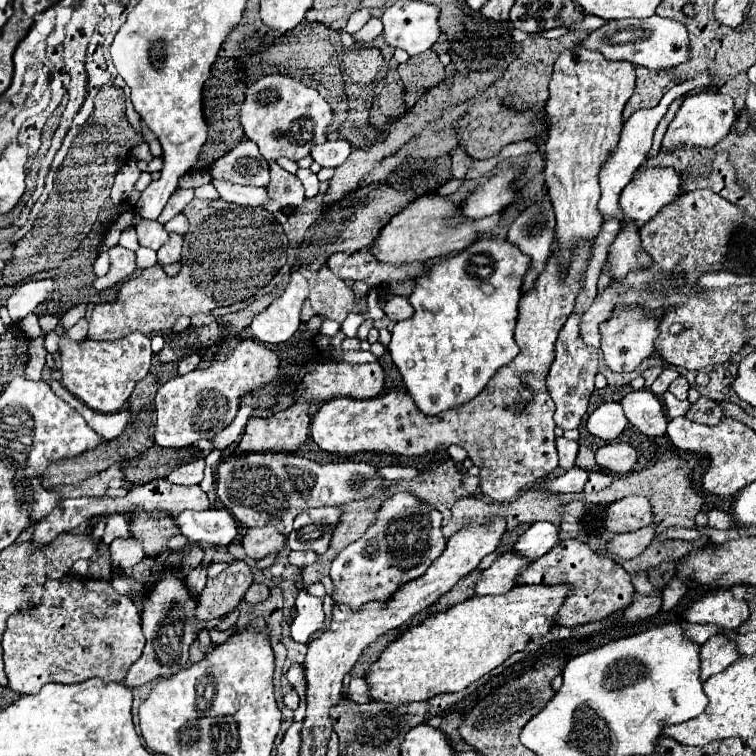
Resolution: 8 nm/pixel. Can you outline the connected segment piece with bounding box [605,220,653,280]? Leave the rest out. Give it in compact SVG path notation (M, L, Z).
M631 220L615 236L607 254L607 274L611 280L623 280L629 272L651 266L651 256L641 248L639 226Z

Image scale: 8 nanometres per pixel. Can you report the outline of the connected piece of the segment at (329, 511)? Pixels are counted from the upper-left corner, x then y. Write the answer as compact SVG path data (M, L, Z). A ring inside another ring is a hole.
M335 506L305 510L295 518L295 526L287 536L287 546L291 550L315 550L317 554L325 554L339 520L341 510Z

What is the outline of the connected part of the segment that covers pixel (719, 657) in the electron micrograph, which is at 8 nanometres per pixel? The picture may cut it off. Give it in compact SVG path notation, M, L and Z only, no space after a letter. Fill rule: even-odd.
M711 636L701 646L701 682L705 682L709 676L723 672L731 662L739 658L737 646L727 636Z

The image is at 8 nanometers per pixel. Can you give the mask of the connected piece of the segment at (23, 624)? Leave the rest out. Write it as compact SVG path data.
M63 576L45 582L45 594L33 614L15 614L1 640L5 672L11 690L37 694L45 684L75 684L89 678L123 682L127 670L139 660L145 636L135 602L113 590L109 582L81 576Z

